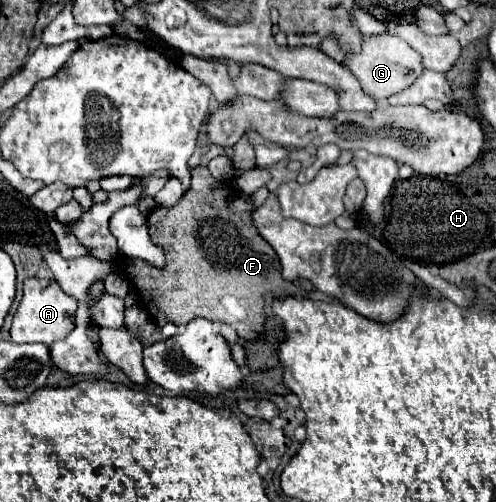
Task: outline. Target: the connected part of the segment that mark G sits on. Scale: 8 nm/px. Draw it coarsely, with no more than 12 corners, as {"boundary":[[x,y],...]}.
{"boundary":[[395,34],[365,38],[345,66],[375,100],[411,86],[421,54]]}

